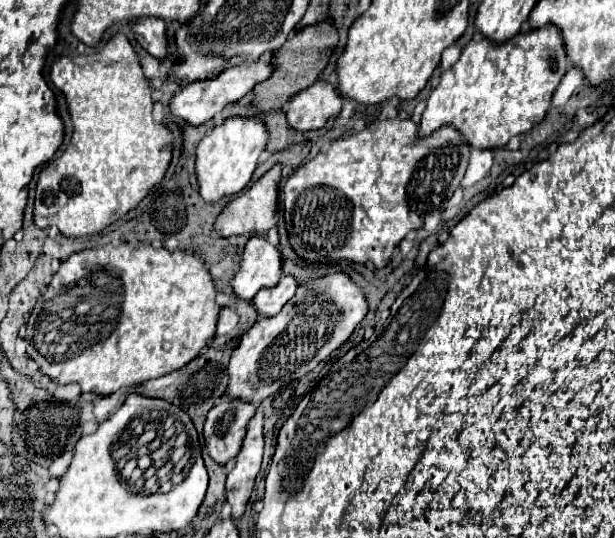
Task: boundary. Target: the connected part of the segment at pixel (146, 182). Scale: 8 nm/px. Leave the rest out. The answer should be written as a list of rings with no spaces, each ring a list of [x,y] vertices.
[[[116,33],[100,55],[58,57],[50,67],[50,79],[66,95],[74,121],[74,135],[66,151],[54,159],[54,167],[48,163],[40,171],[34,223],[40,229],[56,225],[66,237],[96,235],[134,209],[148,195],[148,191],[164,179],[172,159],[174,137],[166,123],[156,123],[152,117],[152,87],[148,85],[136,49],[124,33]]]

